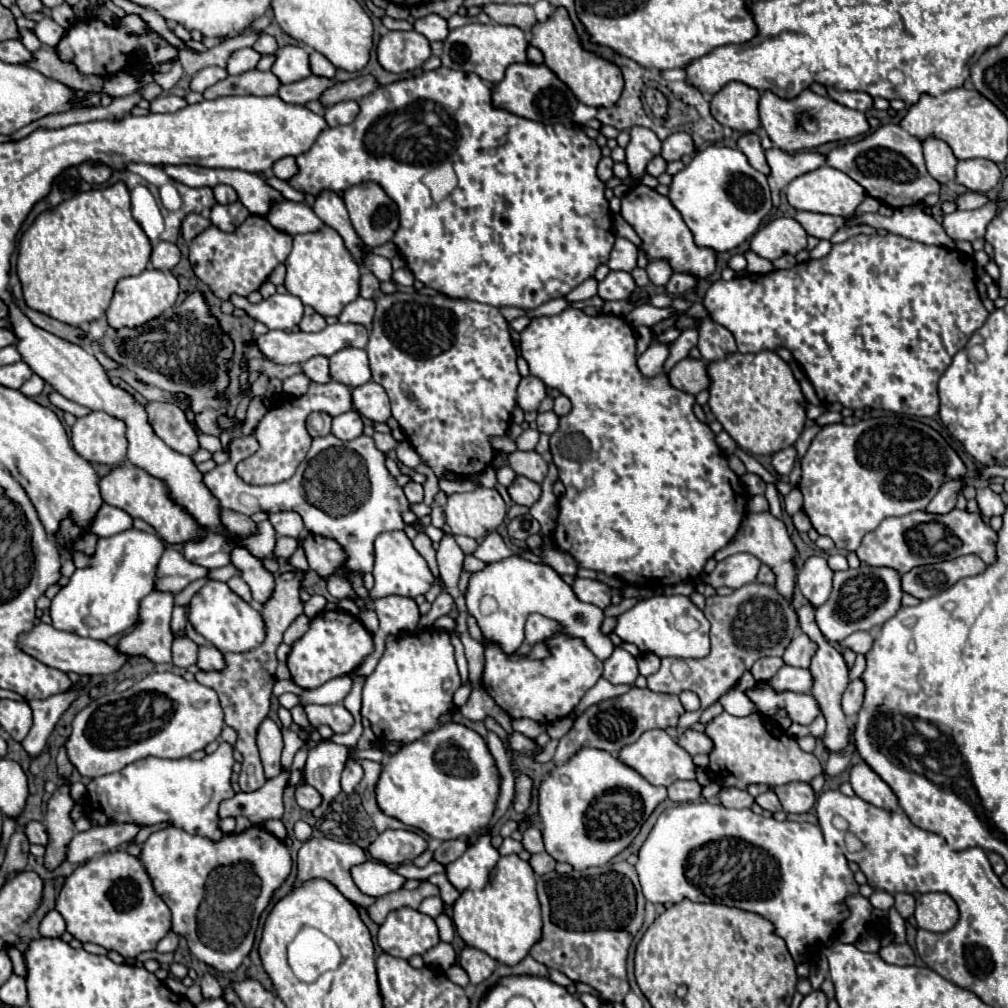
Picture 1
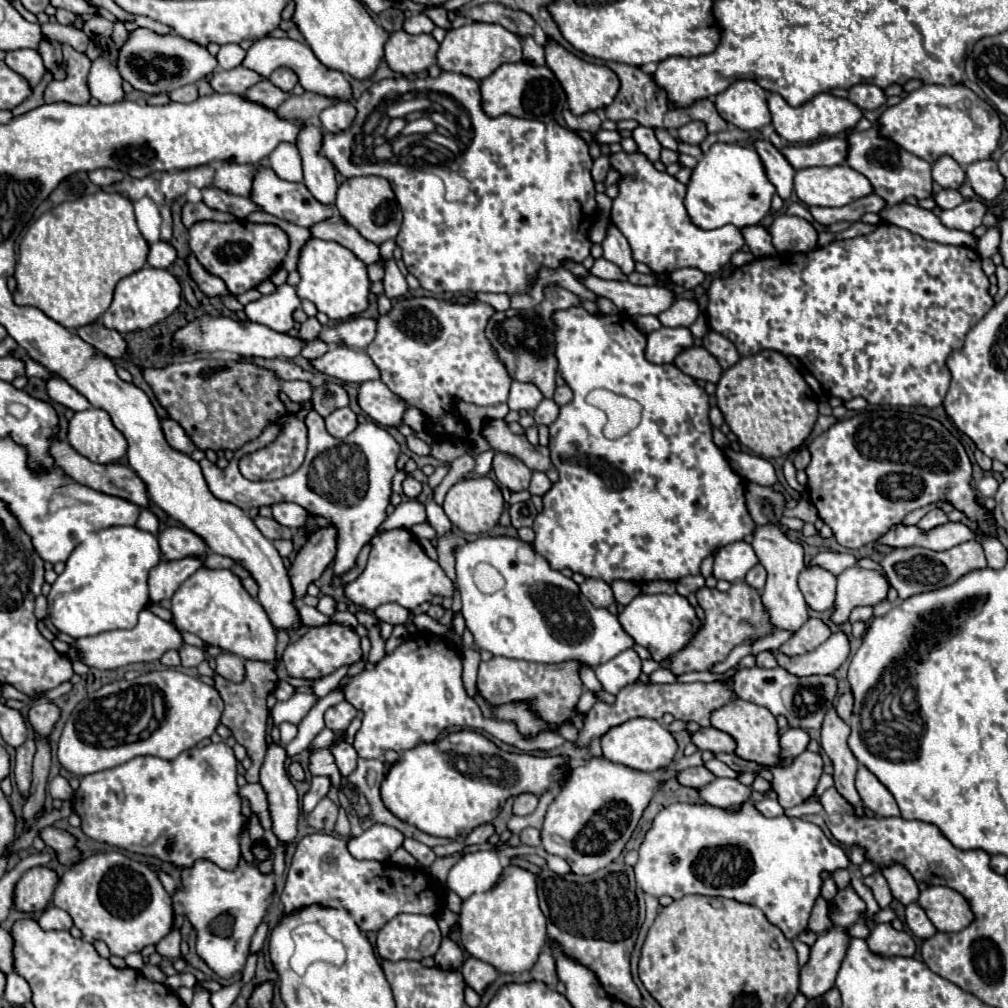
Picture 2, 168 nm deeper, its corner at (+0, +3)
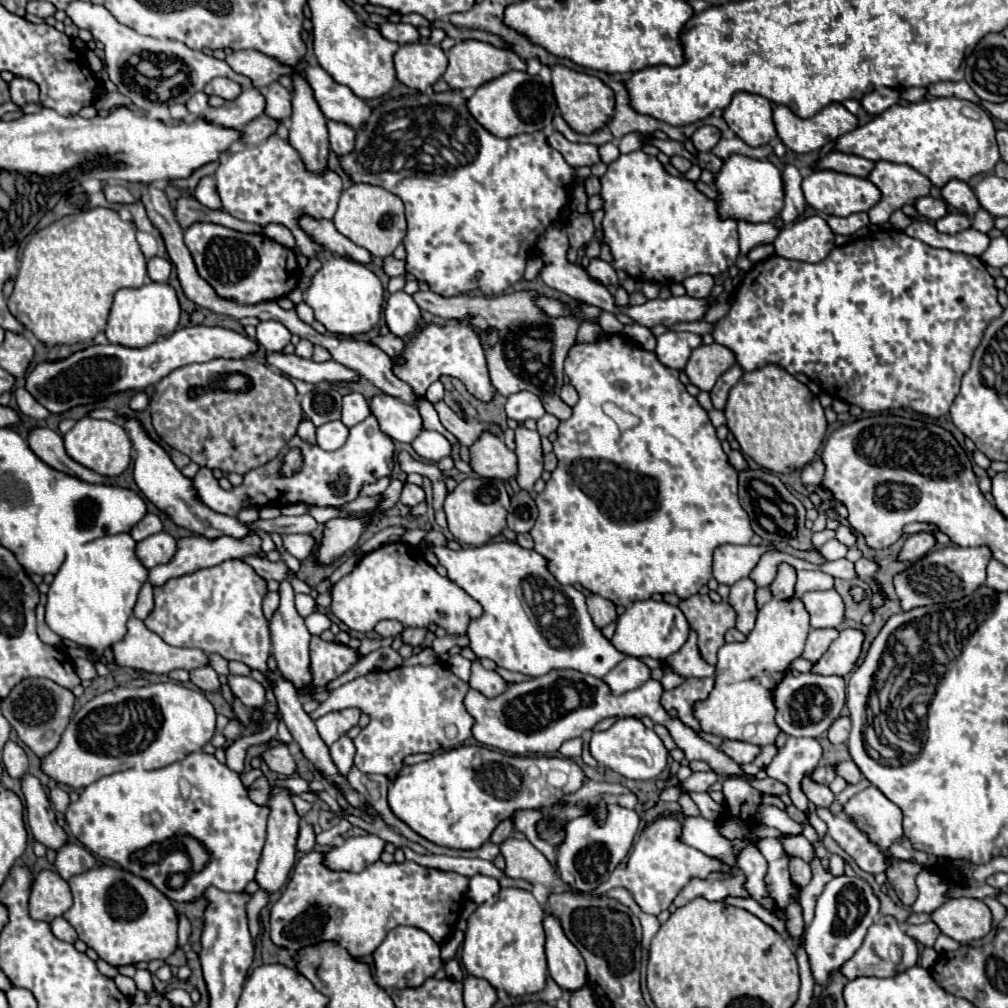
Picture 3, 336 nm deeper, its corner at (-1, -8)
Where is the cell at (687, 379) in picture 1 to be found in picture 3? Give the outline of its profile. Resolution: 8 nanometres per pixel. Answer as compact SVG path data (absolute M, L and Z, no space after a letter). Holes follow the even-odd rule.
M714 342L710 346L698 346L692 352L684 372L696 388L710 392L720 374L724 374L734 362L734 354L728 348Z

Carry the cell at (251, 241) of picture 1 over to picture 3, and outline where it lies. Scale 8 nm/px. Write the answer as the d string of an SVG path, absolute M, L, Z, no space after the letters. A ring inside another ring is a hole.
M196 222L184 232L184 242L196 262L198 274L222 298L232 298L242 304L258 304L264 300L278 300L296 288L298 262L294 250L262 236L242 234L220 224Z

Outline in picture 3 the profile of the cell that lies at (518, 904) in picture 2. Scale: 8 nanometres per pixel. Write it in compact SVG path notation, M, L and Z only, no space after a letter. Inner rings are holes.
M504 888L494 902L480 904L468 918L462 946L462 962L468 974L488 980L496 990L502 988L510 996L542 990L548 976L542 920L544 908L536 902L532 892L522 888Z

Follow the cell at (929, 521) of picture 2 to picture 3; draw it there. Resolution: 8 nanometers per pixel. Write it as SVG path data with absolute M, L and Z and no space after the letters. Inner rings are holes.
M918 532L918 534L912 534L906 538L900 554L898 554L898 560L920 560L922 556L926 556L934 546L936 546L936 538L934 534L930 532Z

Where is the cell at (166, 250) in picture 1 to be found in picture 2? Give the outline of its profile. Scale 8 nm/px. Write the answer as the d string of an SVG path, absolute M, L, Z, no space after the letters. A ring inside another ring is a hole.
M157 241L157 243L153 243L151 249L149 249L147 263L149 263L151 267L157 267L157 269L167 269L167 267L175 261L175 257L177 257L177 253L175 253L175 249L173 249L169 243Z

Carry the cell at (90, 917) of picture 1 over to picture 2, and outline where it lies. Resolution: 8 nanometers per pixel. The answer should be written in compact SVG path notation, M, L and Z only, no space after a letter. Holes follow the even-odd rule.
M119 851L97 853L69 867L53 895L53 905L67 911L89 939L103 941L111 955L127 957L147 945L157 945L173 927L171 897L155 871Z

